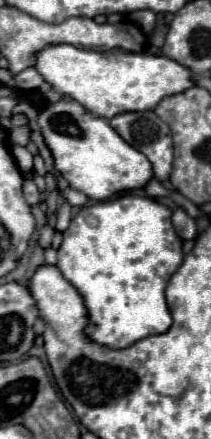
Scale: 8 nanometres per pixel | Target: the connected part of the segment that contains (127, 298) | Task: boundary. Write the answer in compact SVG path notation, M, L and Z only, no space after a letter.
M119 195L83 207L71 219L69 229L63 233L63 243L57 249L59 271L79 291L87 307L89 321L85 325L85 337L109 349L125 349L149 335L161 335L171 327L173 319L165 301L165 287L181 261L181 239L171 225L171 209L139 195Z

